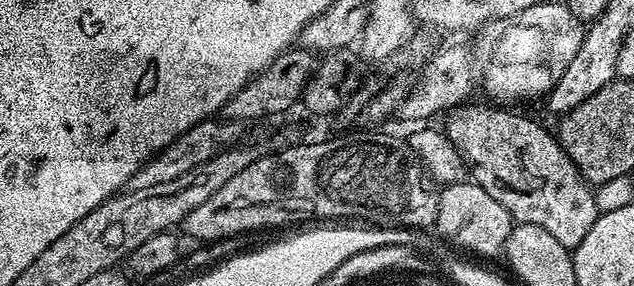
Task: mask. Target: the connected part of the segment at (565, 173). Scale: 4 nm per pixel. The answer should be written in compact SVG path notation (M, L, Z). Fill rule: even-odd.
M474 101L467 102L461 107L455 107L445 116L446 124L444 124L444 130L446 136L452 141L452 145L456 145L456 149L464 157L468 168L468 175L473 182L478 183L484 189L484 193L489 193L495 201L500 201L500 205L504 205L504 209L508 209L511 220L518 223L527 223L528 225L540 225L540 229L548 229L548 233L552 233L552 237L556 237L556 241L560 241L560 245L564 245L568 248L575 248L580 245L580 241L584 241L584 237L588 237L588 229L592 229L592 225L598 220L599 212L597 209L597 203L594 200L594 191L591 184L587 183L579 174L574 162L566 156L566 152L563 151L561 143L553 134L550 135L537 123L534 119L529 119L526 115L517 115L514 109L507 109L502 105L490 105L494 107L477 107Z

